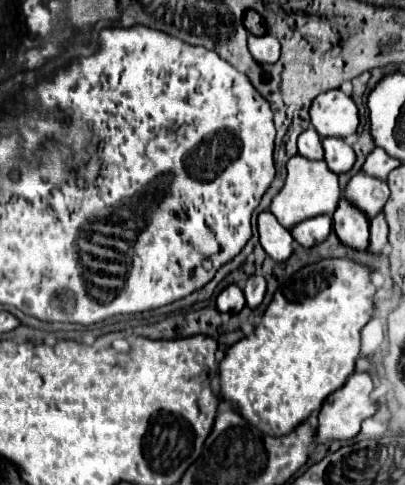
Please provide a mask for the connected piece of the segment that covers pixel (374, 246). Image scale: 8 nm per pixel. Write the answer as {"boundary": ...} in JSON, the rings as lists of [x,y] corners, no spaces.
{"boundary":[[[379,212],[379,214],[371,220],[369,250],[371,250],[373,254],[381,254],[381,250],[383,250],[385,244],[387,244],[387,234],[389,234],[389,228],[387,228],[385,216],[383,216],[383,212]]]}

